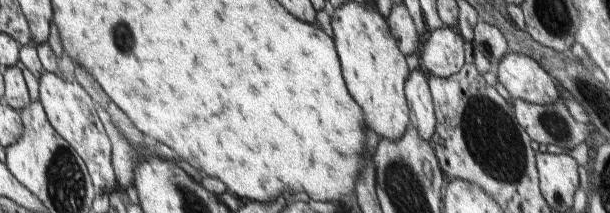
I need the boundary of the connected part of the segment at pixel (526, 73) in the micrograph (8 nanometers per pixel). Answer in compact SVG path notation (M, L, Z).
M507 52L497 64L498 81L513 99L550 105L559 97L555 80L535 59Z

